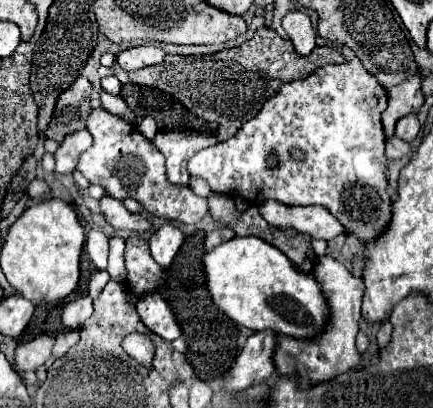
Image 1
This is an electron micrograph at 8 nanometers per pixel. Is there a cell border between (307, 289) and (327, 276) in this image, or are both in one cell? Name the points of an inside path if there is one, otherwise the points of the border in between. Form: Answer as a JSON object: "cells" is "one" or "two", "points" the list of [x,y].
{"cells":"two","points":[[279,335],[303,339],[313,338],[325,328],[329,308],[320,285],[314,278],[313,271]]}

